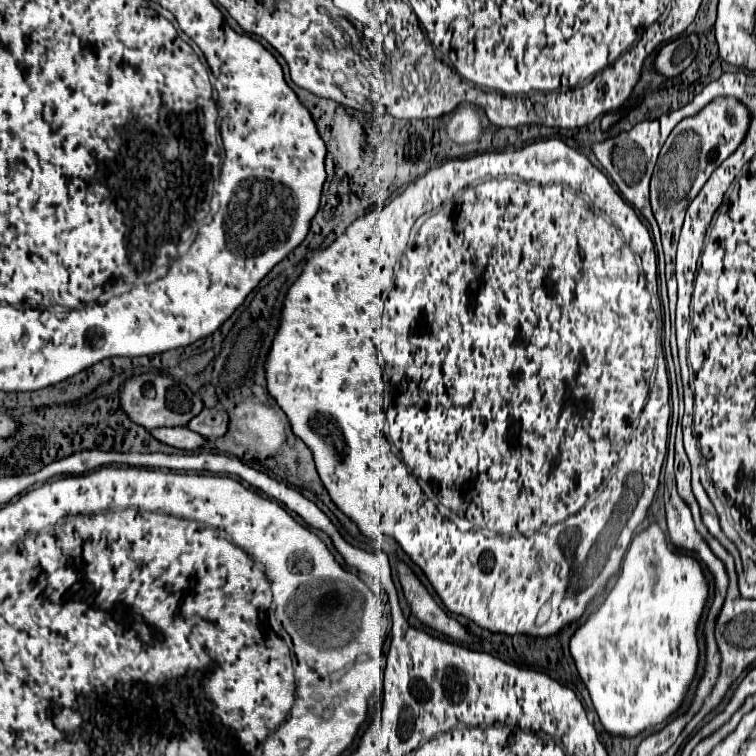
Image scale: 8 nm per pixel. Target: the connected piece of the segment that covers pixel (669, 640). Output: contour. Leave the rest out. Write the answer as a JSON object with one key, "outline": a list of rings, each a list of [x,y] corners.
{"outline":[[[651,524],[633,538],[613,588],[597,604],[595,612],[589,614],[585,624],[579,626],[569,646],[579,676],[585,682],[607,732],[617,736],[635,736],[649,726],[663,724],[669,714],[679,708],[697,668],[697,624],[701,614],[701,622],[704,620],[707,590],[707,580],[699,562],[691,556],[673,552],[657,524]]]}

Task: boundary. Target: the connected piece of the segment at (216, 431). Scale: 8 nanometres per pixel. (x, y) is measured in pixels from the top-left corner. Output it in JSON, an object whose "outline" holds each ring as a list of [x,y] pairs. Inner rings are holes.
{"outline":[[[213,406],[213,408],[203,408],[199,416],[187,422],[187,428],[201,434],[203,438],[219,438],[227,432],[229,416],[223,410],[223,406]]]}

